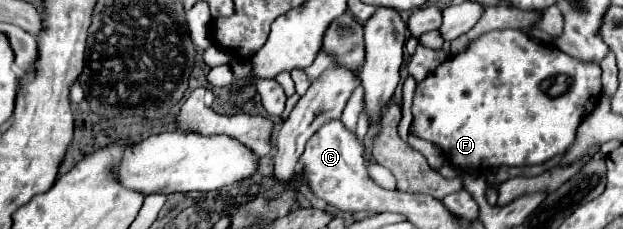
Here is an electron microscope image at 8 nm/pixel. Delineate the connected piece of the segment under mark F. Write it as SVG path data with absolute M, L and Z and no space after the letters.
M519 29L489 31L477 37L467 51L447 57L415 87L411 133L443 149L461 171L479 171L515 165L541 165L563 155L575 139L579 123L601 97L601 67L593 61L571 59L549 43L537 43Z

